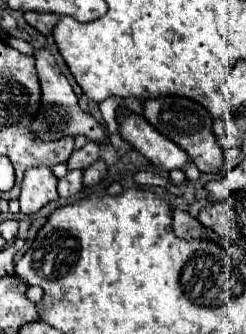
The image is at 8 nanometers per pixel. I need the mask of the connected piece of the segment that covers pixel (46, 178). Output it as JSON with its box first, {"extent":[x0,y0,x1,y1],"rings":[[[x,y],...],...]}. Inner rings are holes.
{"extent":[19,165,59,215],"rings":[[[41,165],[25,171],[25,177],[21,183],[21,195],[19,195],[21,213],[25,215],[37,213],[43,205],[47,205],[49,201],[55,201],[57,197],[59,197],[57,177],[49,167]]]}

